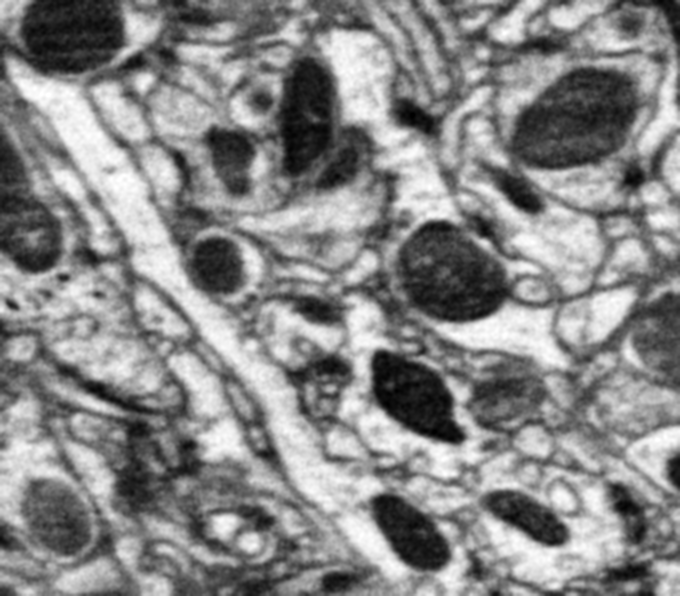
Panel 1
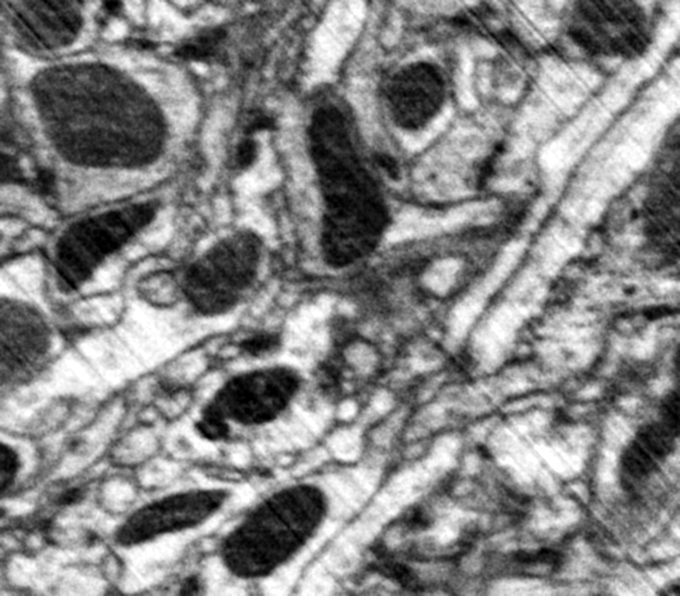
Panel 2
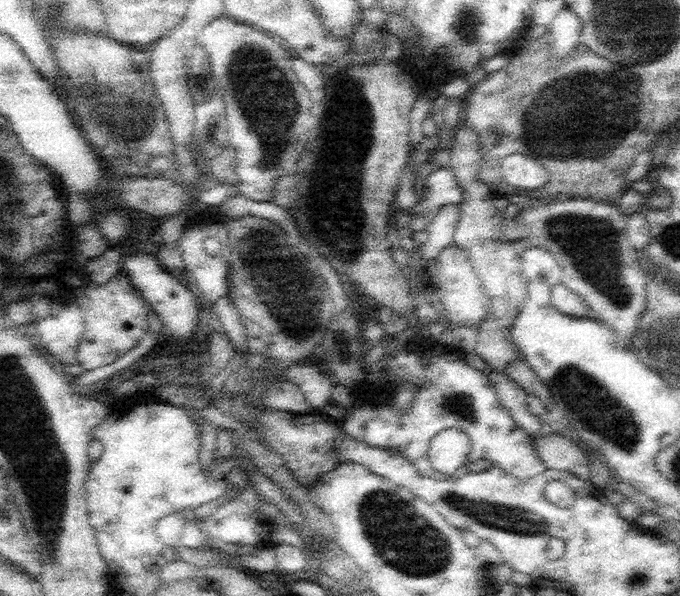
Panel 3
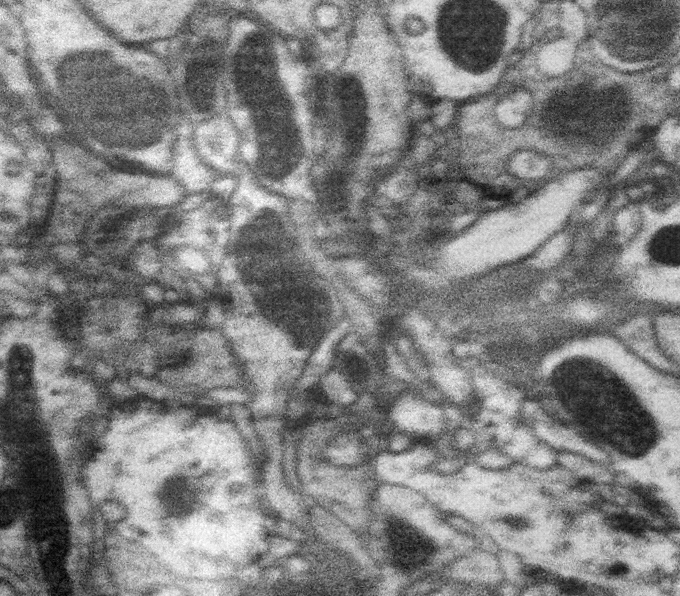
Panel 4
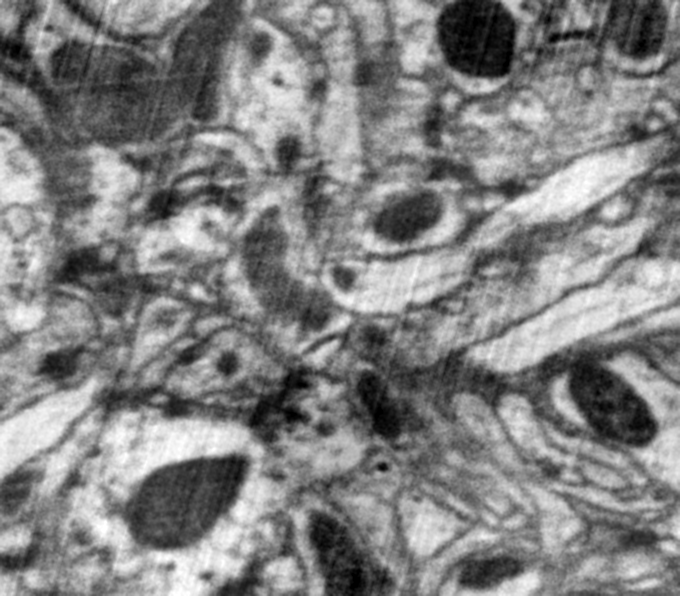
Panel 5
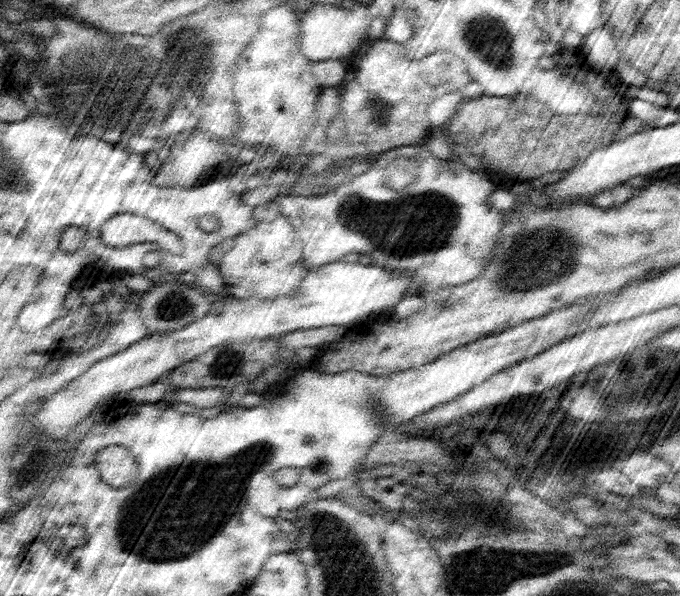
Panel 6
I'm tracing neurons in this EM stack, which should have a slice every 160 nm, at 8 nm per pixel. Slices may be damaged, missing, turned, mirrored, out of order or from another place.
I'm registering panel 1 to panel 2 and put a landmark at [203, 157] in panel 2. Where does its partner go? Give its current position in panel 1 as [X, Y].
[476, 157]

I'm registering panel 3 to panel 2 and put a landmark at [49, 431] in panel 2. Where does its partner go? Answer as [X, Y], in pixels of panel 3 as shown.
[630, 431]

